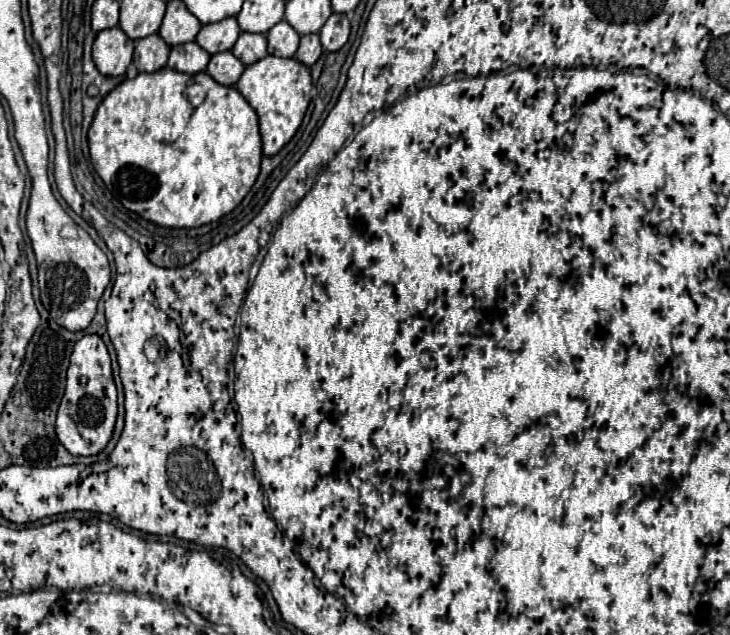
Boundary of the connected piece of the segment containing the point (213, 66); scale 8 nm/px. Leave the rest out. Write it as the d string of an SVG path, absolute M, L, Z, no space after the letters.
M221 52L221 54L213 56L207 66L207 74L223 86L235 86L239 76L243 74L243 70L245 70L245 66L231 52Z

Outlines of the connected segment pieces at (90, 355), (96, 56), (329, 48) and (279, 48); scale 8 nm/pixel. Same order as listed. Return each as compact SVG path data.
M97 334L83 336L71 352L65 394L61 398L55 422L57 438L73 456L99 454L113 434L115 418L117 418L117 390L111 374L111 360L107 348Z
M109 28L99 32L93 42L93 62L103 76L123 76L131 64L135 44L121 28Z
M331 14L329 20L325 22L325 26L319 32L321 38L321 46L325 52L337 52L343 48L343 44L349 40L349 18L341 16L341 14Z
M281 20L267 32L269 54L279 58L293 58L299 48L299 40L301 36L285 20Z

